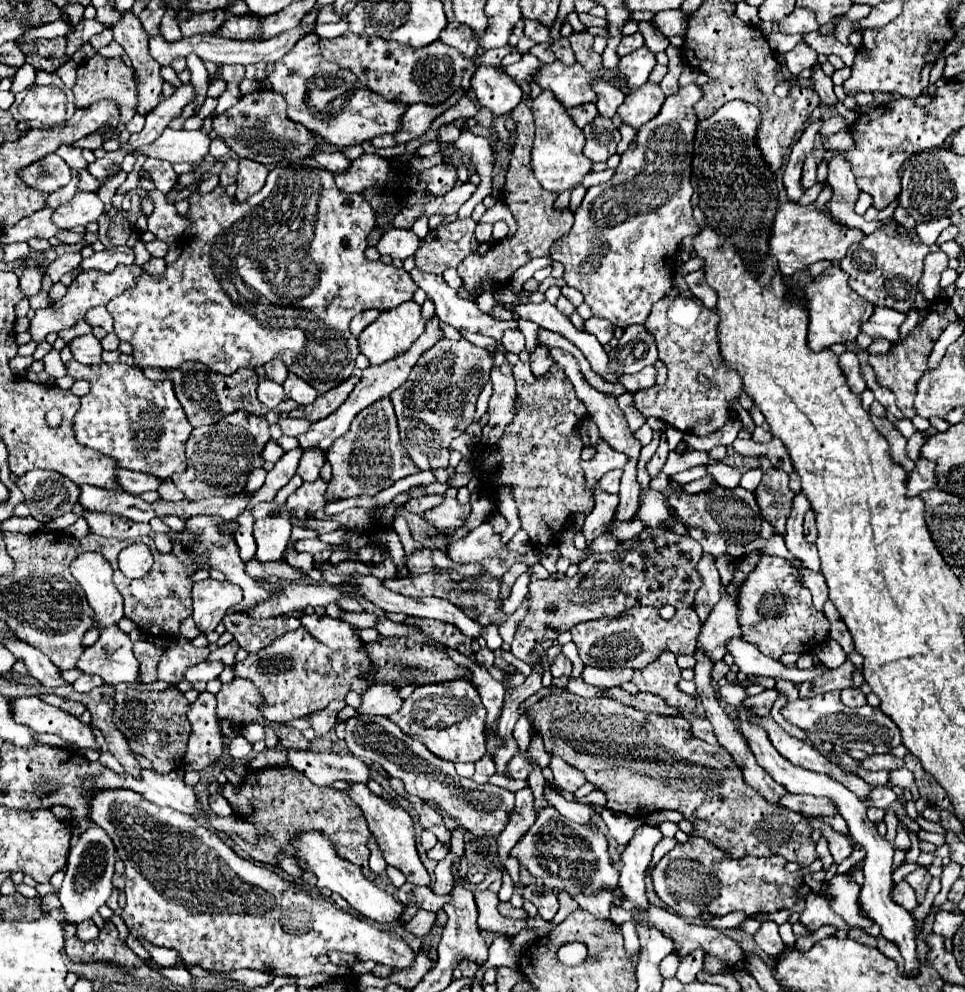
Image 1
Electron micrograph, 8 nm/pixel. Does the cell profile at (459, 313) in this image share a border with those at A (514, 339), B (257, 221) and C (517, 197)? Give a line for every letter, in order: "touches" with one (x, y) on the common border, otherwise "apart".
A: touches (507, 331)
B: touches (413, 280)
C: touches (464, 298)

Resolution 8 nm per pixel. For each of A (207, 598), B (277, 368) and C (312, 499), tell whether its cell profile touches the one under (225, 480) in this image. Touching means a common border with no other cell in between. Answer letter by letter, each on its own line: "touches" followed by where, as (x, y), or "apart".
A: apart
B: apart
C: apart

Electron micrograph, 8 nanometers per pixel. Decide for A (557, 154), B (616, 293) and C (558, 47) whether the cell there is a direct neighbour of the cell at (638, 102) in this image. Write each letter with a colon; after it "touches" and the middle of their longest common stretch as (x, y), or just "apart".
A: apart
B: touches (654, 116)
C: apart

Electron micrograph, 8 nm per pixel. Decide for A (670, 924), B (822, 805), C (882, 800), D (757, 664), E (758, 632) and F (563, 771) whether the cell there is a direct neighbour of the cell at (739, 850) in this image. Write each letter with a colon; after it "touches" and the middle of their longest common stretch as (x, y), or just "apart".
A: apart
B: touches (792, 810)
C: apart
D: apart
E: apart
F: touches (571, 765)

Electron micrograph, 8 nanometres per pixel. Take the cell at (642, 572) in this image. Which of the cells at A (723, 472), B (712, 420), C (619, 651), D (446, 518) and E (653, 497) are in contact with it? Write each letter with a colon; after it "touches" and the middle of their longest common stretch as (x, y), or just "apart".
A: apart
B: apart
C: touches (617, 615)
D: apart
E: touches (655, 529)

